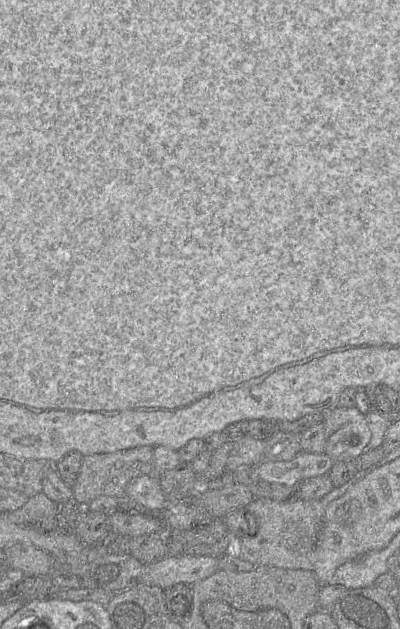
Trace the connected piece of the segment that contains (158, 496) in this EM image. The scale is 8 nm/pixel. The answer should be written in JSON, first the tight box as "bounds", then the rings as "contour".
{"bounds":[125,474,168,511],"contour":[[[154,474],[132,479],[126,487],[125,495],[139,505],[140,511],[163,511],[168,505],[158,476]]]}

